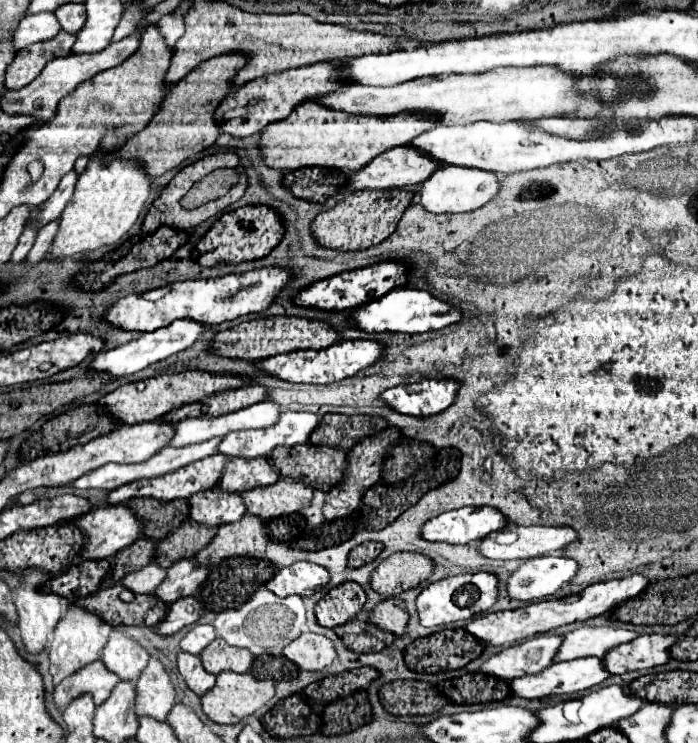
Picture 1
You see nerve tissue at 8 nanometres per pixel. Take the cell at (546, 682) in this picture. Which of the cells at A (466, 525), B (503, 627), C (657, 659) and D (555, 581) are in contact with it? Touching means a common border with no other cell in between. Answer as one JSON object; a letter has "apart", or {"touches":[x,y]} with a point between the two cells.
{"A":"apart","B":"apart","C":{"touches":[605,667]},"D":"apart"}

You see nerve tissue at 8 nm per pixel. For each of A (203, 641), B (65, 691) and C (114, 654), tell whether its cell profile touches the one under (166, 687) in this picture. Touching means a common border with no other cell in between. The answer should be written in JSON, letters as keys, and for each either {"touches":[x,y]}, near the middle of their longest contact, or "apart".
{"A":"apart","B":"apart","C":{"touches":[142,670]}}

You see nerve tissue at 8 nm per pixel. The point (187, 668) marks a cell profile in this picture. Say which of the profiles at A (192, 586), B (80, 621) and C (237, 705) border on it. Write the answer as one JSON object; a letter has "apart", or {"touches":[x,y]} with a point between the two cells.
{"A":"apart","B":"apart","C":{"touches":[211,687]}}

